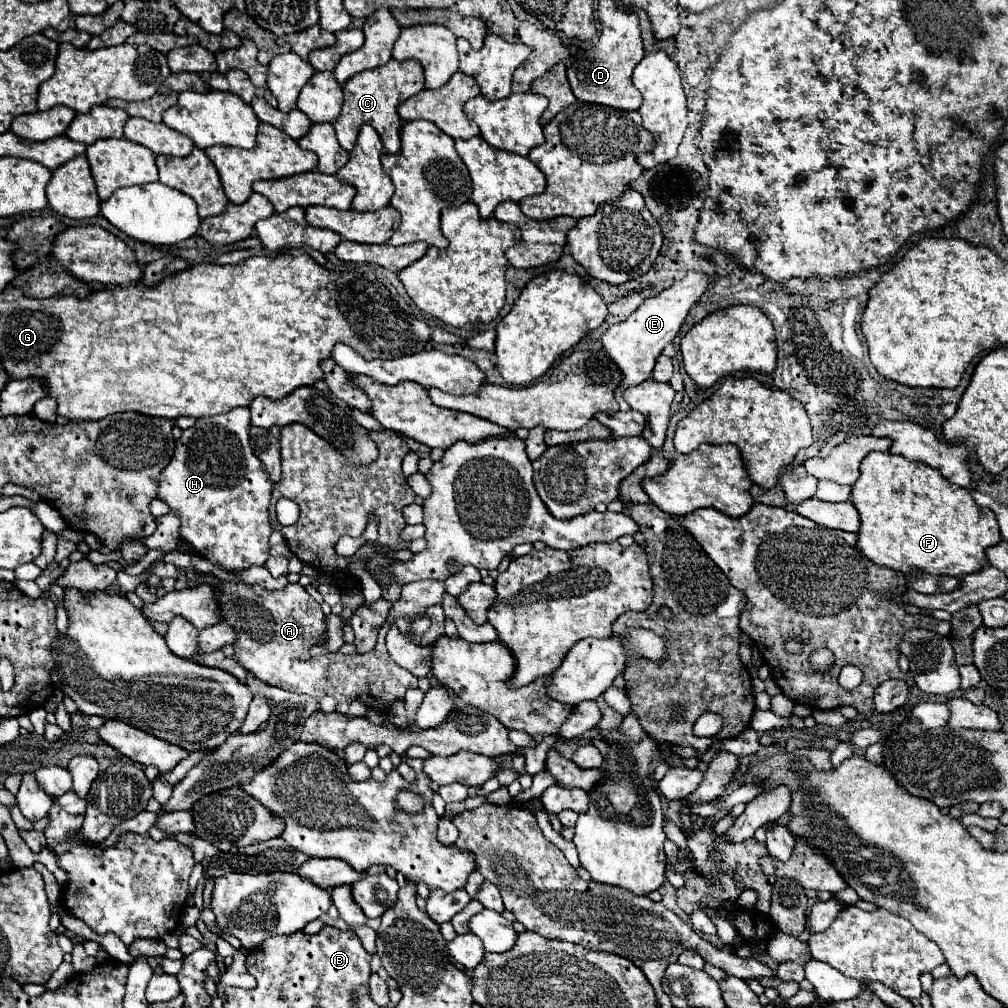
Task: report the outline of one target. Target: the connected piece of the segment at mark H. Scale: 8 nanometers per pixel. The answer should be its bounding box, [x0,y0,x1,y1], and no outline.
[159,408,273,570]

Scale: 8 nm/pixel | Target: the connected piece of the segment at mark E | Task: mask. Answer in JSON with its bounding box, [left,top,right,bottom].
[601,272,709,411]

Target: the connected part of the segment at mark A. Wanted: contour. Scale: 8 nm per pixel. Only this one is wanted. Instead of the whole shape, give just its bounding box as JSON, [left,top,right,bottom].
[197,572,445,710]

